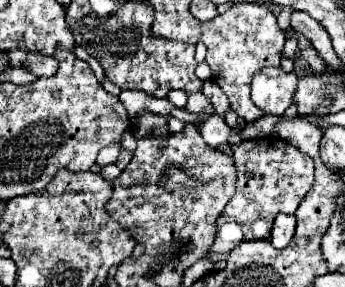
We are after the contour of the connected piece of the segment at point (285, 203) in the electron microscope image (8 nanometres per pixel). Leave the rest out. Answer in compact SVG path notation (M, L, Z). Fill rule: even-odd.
M264 136L264 138L240 140L240 144L230 146L230 150L236 164L238 180L236 180L236 194L226 204L216 222L218 232L210 248L216 254L228 254L240 242L268 240L274 218L280 212L294 214L314 180L312 158L280 138Z

